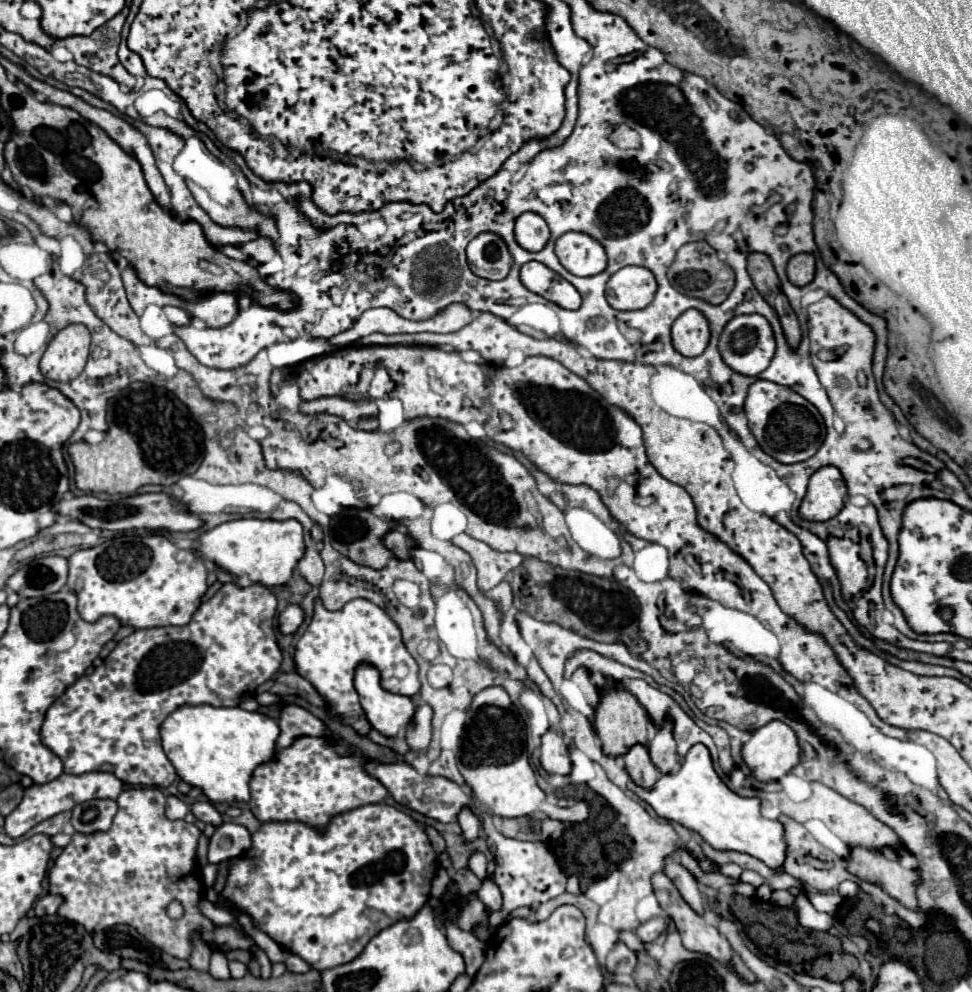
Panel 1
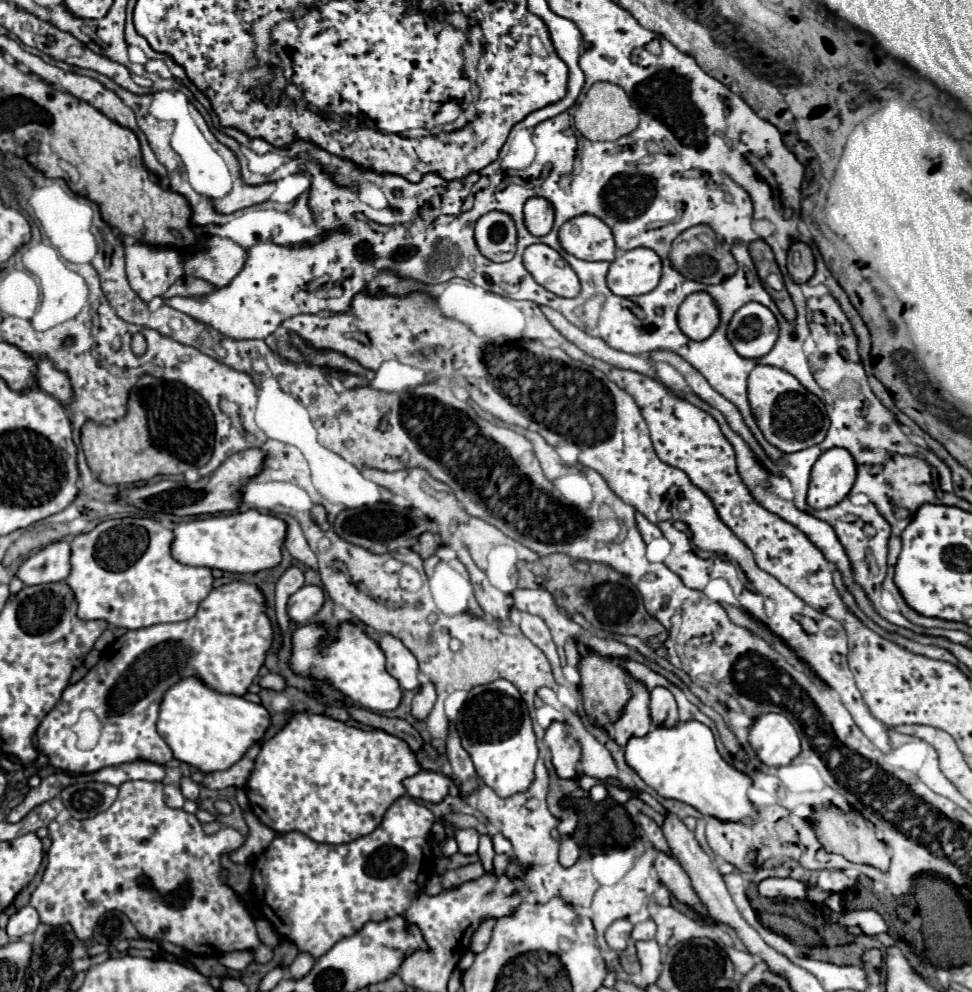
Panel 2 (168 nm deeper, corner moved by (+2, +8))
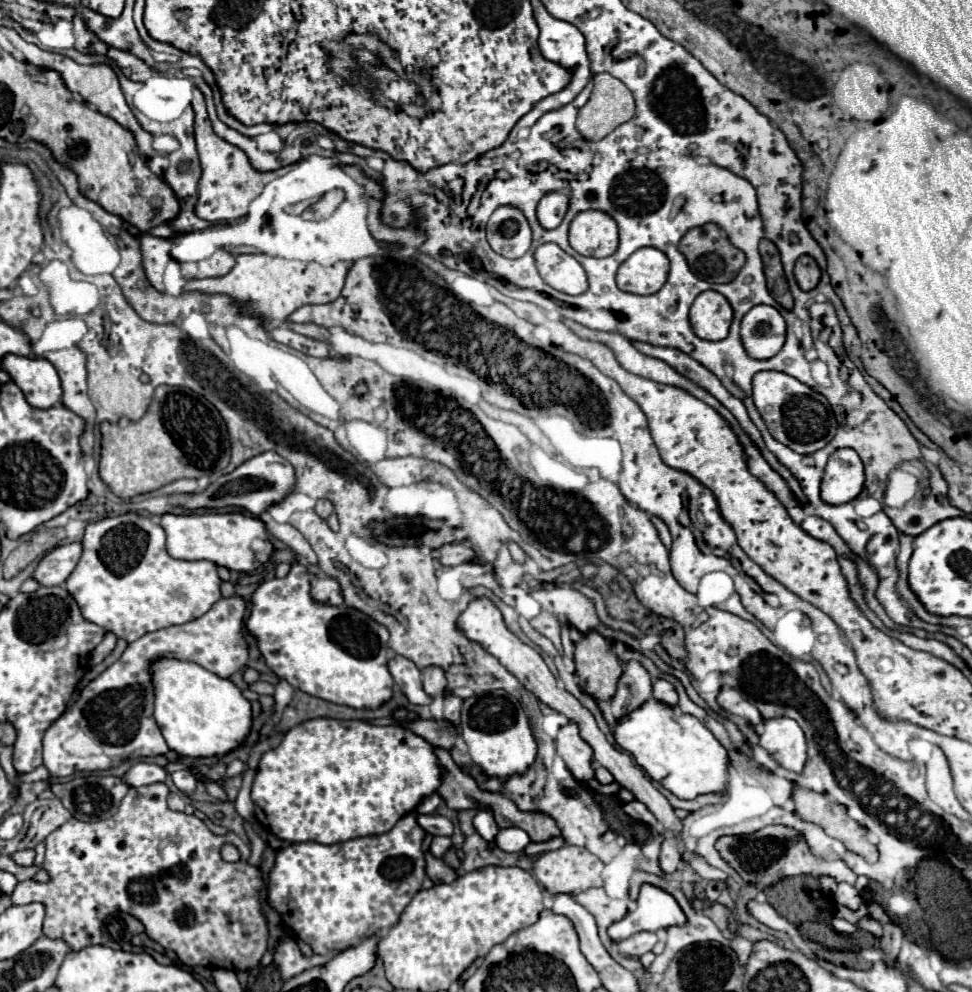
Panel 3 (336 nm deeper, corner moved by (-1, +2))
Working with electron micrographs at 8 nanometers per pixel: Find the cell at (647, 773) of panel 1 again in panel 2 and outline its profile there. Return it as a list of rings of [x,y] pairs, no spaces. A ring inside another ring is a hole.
[[[638,680],[632,682],[630,690],[632,690],[632,698],[626,704],[618,722],[614,724],[614,740],[622,748],[624,748],[624,744],[628,744],[628,736],[644,736],[644,732],[648,732],[648,728],[652,728],[650,710],[648,710],[650,692]]]

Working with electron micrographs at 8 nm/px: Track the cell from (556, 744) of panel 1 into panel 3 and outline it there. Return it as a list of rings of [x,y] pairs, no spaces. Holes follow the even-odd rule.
[[[569,722],[567,726],[563,726],[559,730],[557,736],[557,754],[565,760],[567,768],[571,770],[571,774],[581,780],[581,782],[589,782],[595,776],[593,770],[593,750],[591,746],[579,736],[579,728],[575,726],[575,722]]]

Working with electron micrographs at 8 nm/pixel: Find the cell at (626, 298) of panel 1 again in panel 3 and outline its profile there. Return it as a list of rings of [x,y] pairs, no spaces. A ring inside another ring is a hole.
[[[639,248],[617,270],[617,286],[631,294],[655,294],[667,280],[669,258],[657,248]]]

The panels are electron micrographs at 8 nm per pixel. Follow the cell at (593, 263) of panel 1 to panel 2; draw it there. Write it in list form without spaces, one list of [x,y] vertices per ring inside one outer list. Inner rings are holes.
[[[590,214],[568,220],[560,228],[558,240],[568,254],[580,260],[612,262],[616,258],[616,246],[610,228],[600,218]]]

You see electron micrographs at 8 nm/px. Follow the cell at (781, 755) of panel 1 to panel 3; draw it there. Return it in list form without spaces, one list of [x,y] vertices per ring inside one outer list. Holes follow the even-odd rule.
[[[793,718],[765,720],[759,744],[787,770],[801,772],[807,758],[807,744],[801,726]]]

